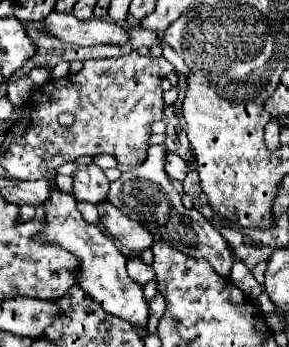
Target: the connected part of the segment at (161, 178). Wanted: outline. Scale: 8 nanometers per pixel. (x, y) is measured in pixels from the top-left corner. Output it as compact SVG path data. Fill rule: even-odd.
M151 145L147 151L147 159L143 163L139 163L133 169L123 171L121 177L111 183L107 201L111 201L117 209L121 209L127 217L139 221L147 231L153 233L155 239L163 239L171 247L175 247L181 253L187 253L191 257L195 255L195 257L207 259L221 277L227 277L229 269L233 265L233 257L227 249L225 239L205 217L201 217L199 211L187 209L181 203L181 195L177 193L175 187L165 189L165 185L171 185L171 179L167 177L165 167L163 167L165 155L167 155L167 151L163 145Z

